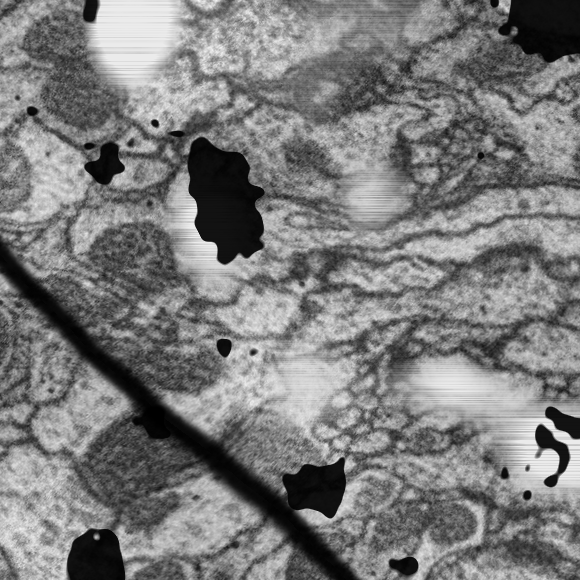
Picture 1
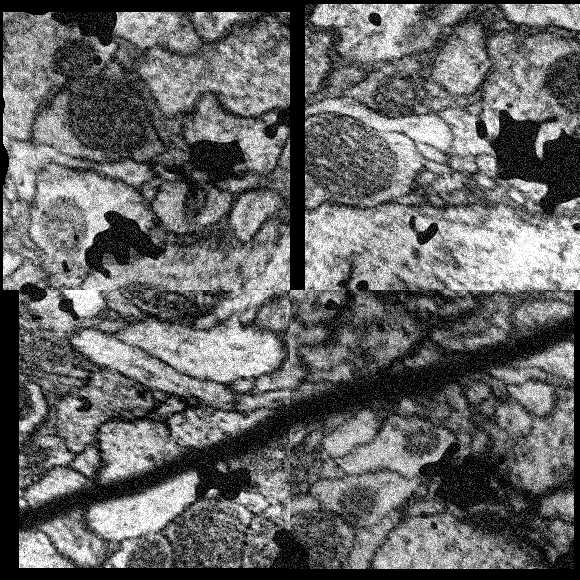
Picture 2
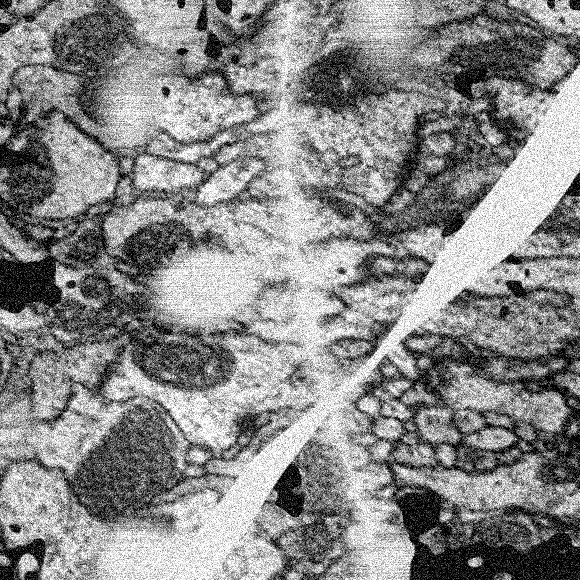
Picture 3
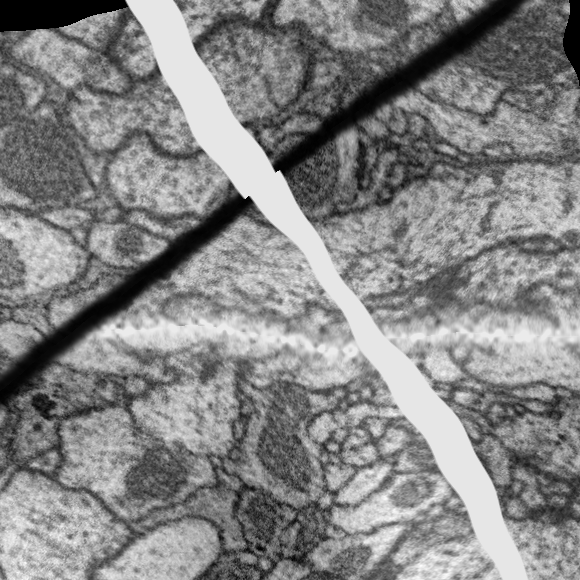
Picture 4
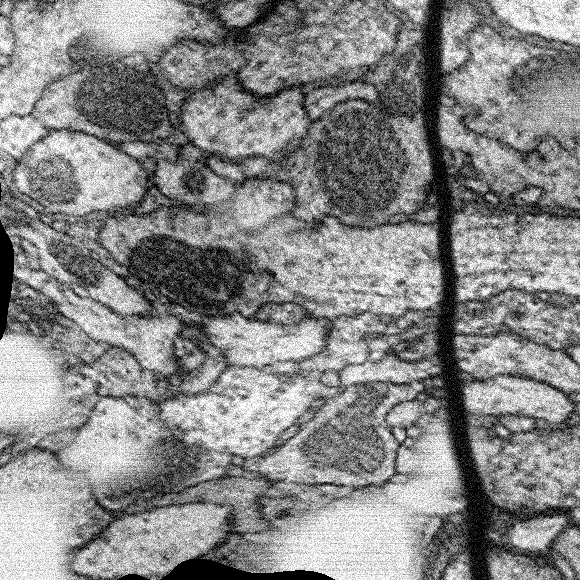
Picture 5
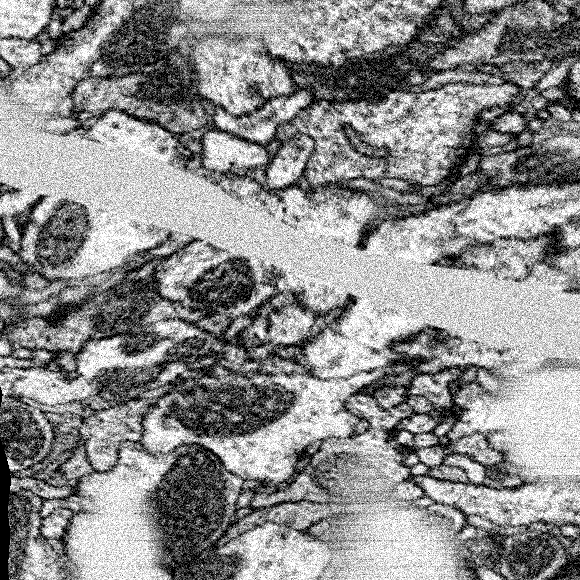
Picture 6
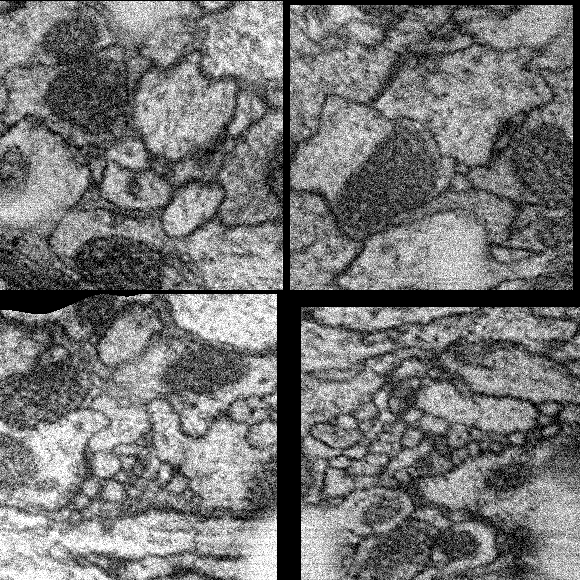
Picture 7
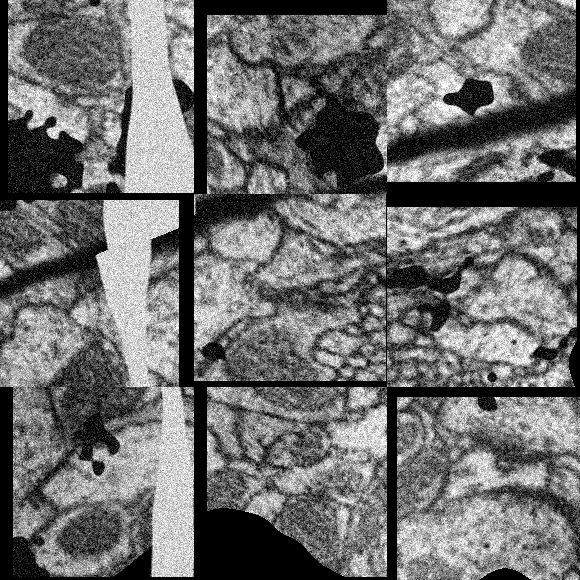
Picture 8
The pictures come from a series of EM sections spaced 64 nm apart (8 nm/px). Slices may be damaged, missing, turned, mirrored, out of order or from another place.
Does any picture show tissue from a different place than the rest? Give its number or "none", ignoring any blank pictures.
none

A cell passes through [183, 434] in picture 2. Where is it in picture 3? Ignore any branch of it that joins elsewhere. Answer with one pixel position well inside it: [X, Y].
[250, 376]

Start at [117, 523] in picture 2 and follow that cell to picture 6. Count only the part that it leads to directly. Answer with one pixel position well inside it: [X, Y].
[265, 569]

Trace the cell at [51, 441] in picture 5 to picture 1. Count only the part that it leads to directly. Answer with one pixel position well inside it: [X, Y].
[21, 413]

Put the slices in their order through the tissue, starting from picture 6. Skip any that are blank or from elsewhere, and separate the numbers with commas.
6, 3, 1, 7, 8, 5, 4, 2

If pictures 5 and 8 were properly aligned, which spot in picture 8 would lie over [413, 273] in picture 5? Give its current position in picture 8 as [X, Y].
[349, 200]

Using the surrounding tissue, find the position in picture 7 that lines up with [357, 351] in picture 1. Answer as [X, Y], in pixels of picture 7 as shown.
[358, 381]

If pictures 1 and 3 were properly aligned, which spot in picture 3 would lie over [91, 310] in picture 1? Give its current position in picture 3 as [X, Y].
[121, 305]

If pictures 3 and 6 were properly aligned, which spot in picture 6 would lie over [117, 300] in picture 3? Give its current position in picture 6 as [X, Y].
[163, 353]

